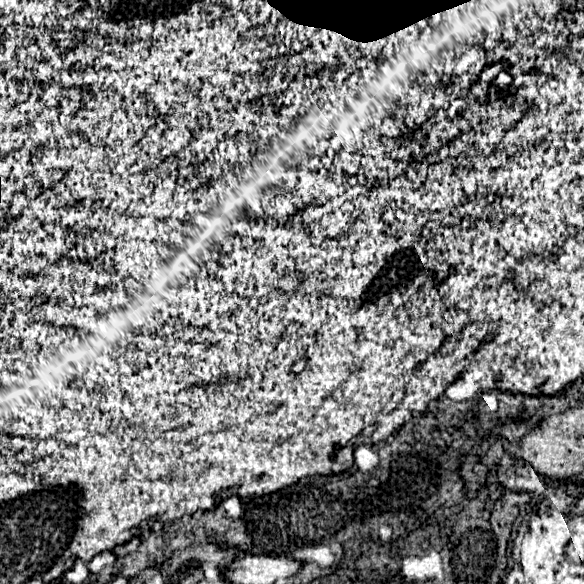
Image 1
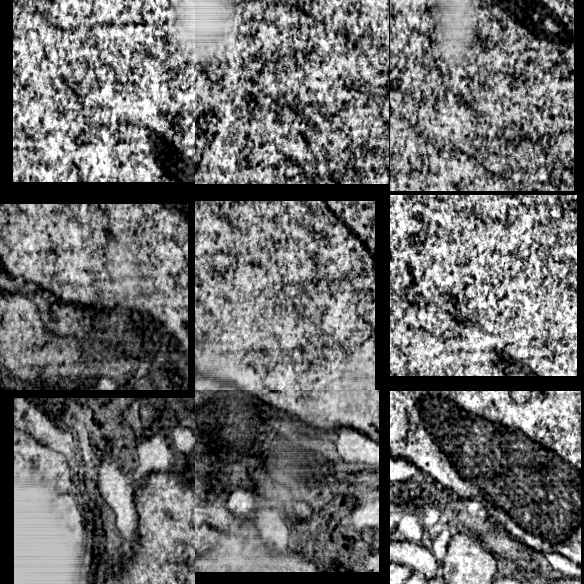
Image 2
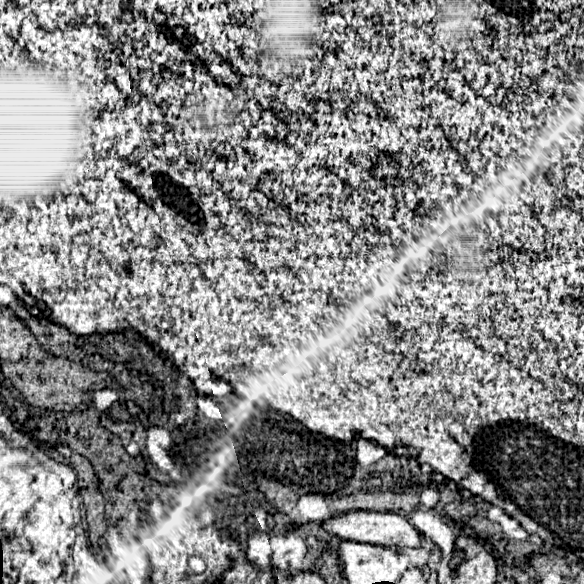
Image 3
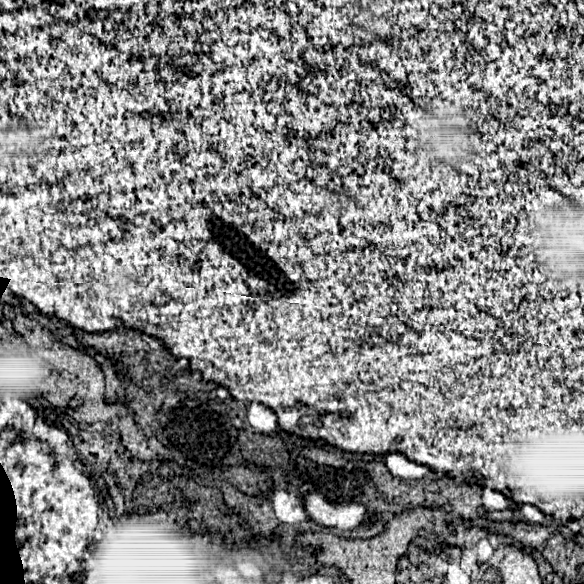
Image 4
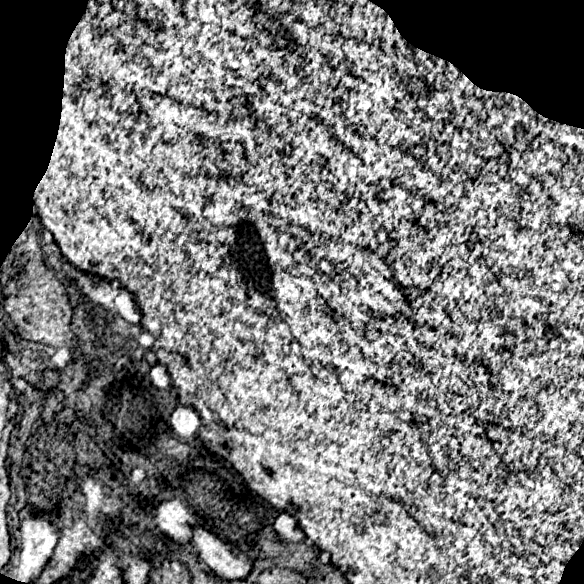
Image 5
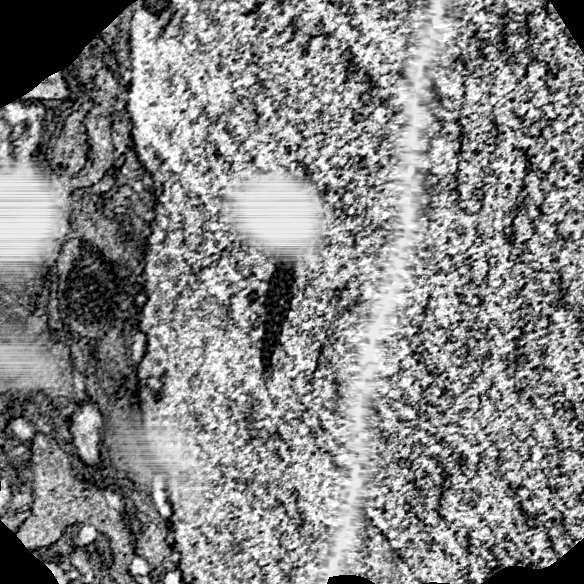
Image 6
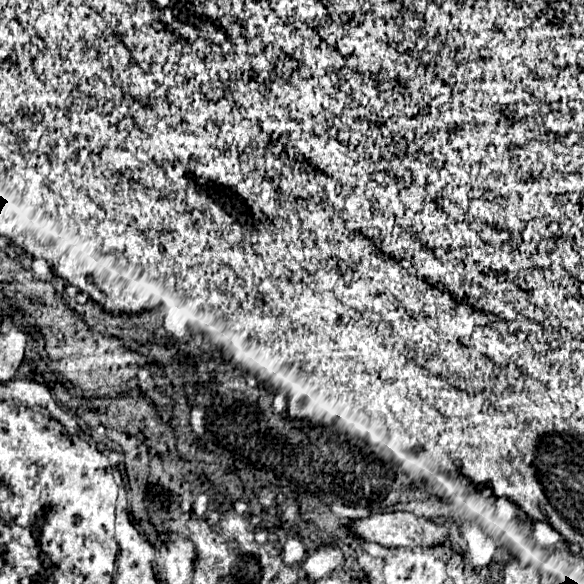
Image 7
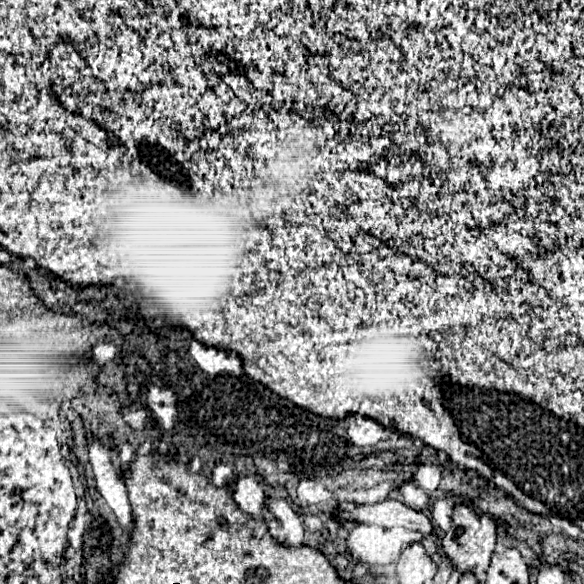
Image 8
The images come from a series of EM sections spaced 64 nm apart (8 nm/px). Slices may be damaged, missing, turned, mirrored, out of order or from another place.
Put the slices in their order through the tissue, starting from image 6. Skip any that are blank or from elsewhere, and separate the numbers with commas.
6, 4, 5, 1, 7, 3, 8, 2

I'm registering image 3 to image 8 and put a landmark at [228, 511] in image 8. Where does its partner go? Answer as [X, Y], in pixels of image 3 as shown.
[237, 549]

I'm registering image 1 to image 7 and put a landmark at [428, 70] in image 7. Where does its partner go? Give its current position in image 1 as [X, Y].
[229, 107]

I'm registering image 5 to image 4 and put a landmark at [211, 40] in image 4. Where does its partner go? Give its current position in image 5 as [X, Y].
[332, 79]

